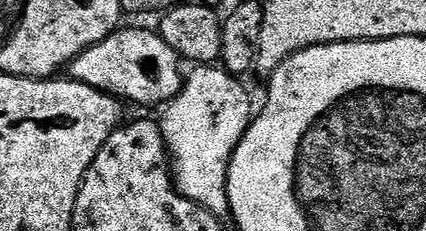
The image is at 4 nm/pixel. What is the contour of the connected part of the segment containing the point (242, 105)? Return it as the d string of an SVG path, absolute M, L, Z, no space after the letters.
M196 65L191 70L187 72L184 88L163 108L164 116L158 119L160 132L168 146L177 191L187 199L223 200L228 163L248 132L254 107L252 111L252 99L237 76L216 65Z

